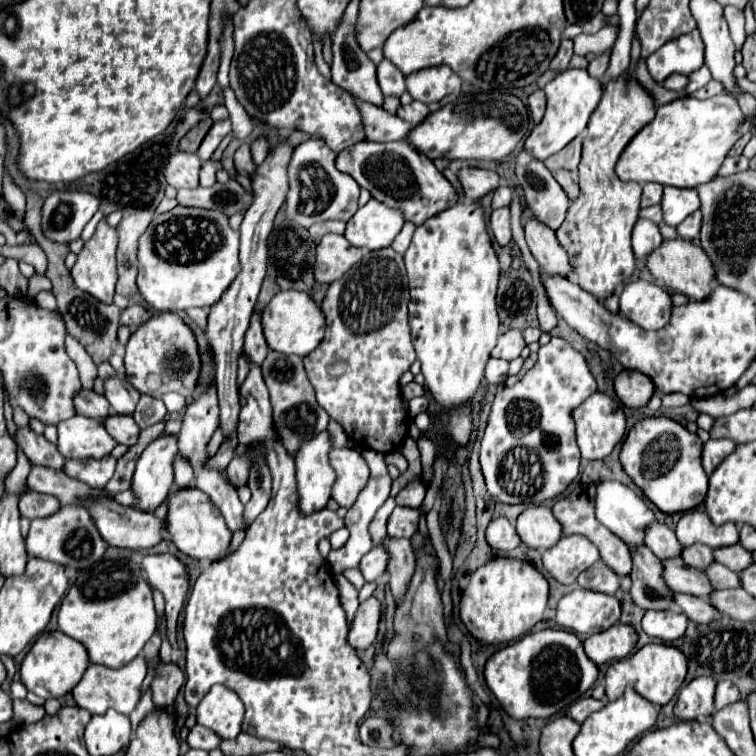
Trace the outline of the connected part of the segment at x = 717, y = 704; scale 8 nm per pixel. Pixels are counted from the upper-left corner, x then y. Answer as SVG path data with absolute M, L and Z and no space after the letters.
M718 681L718 689L714 693L714 707L715 711L740 701L740 691L732 681Z

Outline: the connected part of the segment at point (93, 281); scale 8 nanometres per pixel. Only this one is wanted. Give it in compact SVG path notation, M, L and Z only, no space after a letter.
M100 221L96 233L84 243L76 265L72 267L72 279L78 289L98 297L102 303L112 303L116 285L116 229Z

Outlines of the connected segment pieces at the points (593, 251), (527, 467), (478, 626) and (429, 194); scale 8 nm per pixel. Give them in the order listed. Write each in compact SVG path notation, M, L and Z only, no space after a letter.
M626 75L610 81L598 109L588 123L588 135L584 137L582 161L578 165L580 193L570 203L564 223L556 229L558 243L566 249L572 265L570 279L584 291L592 293L604 303L618 285L624 285L636 271L636 259L630 245L630 233L638 221L642 187L638 183L624 183L614 173L614 165L628 145L628 141L654 117L652 97L636 83L626 81Z
M552 337L548 345L538 349L536 365L516 385L496 391L480 447L480 465L484 471L486 487L496 501L510 505L538 505L546 499L558 497L576 479L580 449L576 445L572 409L576 409L594 391L596 379L592 377L586 359L562 337Z
M498 557L478 567L470 575L470 583L462 593L460 617L466 629L480 641L500 645L510 643L528 633L542 621L548 603L548 581L530 561Z
M364 139L358 145L350 145L350 149L338 153L336 167L352 175L360 187L372 193L376 201L386 203L392 209L400 209L404 221L410 221L416 227L458 203L456 189L434 167L432 159L428 159L424 153L418 153L404 139L394 143L374 143Z

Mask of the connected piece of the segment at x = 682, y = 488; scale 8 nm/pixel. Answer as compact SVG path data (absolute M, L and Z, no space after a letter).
M646 417L638 421L624 439L620 461L630 479L664 513L698 507L708 491L708 475L702 469L702 441L684 425L668 417Z

